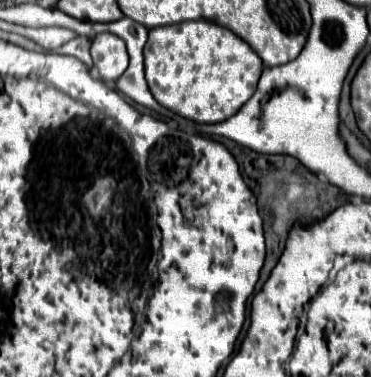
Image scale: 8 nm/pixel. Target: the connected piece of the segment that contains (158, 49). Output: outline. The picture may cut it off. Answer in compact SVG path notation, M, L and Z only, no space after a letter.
M204 19L150 29L144 67L154 99L176 115L198 123L220 123L232 117L254 95L264 71L260 57L246 41Z

